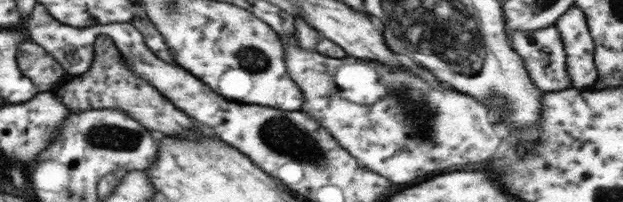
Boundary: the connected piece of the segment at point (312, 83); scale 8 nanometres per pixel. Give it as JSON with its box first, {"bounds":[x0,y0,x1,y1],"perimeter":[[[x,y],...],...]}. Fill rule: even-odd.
{"bounds":[280,29,501,183],"perimeter":[[[294,29],[290,41],[281,36],[280,41],[284,48],[288,76],[304,94],[300,111],[320,122],[320,126],[328,130],[352,157],[356,157],[362,167],[388,177],[392,183],[422,183],[440,173],[472,169],[466,165],[480,165],[490,161],[498,151],[501,139],[489,119],[488,107],[474,97],[460,93],[455,89],[454,81],[449,81],[447,87],[438,91],[438,88],[426,83],[425,79],[404,66],[402,69],[390,69],[370,59],[348,55],[336,59],[317,51],[306,51],[300,47],[296,31]]]}

